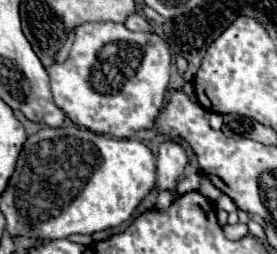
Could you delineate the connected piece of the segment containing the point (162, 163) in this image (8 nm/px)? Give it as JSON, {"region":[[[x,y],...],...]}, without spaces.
{"region":[[[174,140],[162,142],[160,152],[156,156],[156,190],[174,192],[178,186],[178,178],[184,172],[186,162],[188,162],[186,152],[178,142],[174,142]]]}

